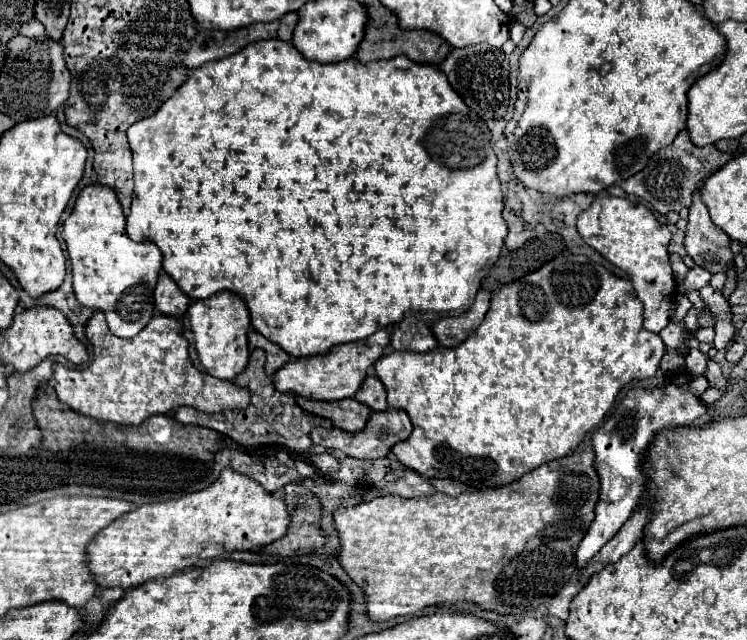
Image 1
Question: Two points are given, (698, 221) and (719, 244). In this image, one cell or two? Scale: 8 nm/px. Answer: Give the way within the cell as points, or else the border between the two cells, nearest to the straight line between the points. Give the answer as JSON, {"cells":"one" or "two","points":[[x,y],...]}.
{"cells":"one","points":[[707,232]]}

